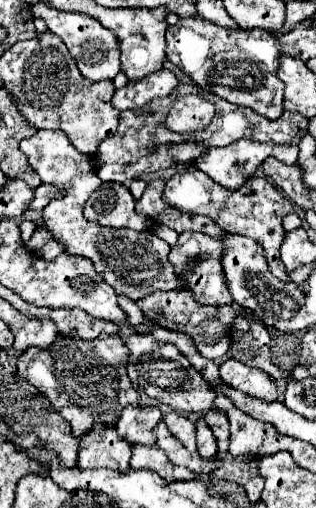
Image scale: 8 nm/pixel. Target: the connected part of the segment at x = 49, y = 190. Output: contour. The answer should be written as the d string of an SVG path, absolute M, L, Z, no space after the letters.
M43 183L43 185L37 187L37 195L35 195L33 203L31 203L31 209L41 211L41 209L47 207L49 201L61 199L61 197L63 197L63 191L61 191L61 189L57 189L55 185L45 185L45 183Z

